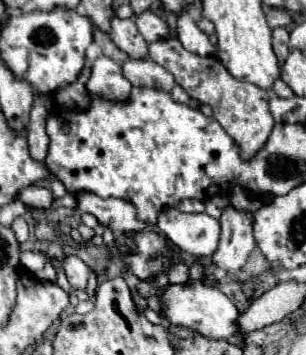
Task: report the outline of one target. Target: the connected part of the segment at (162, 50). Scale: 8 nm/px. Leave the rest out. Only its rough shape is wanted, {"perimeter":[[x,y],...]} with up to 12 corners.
{"perimeter":[[174,37],[148,55],[250,161],[268,141],[270,93]]}

